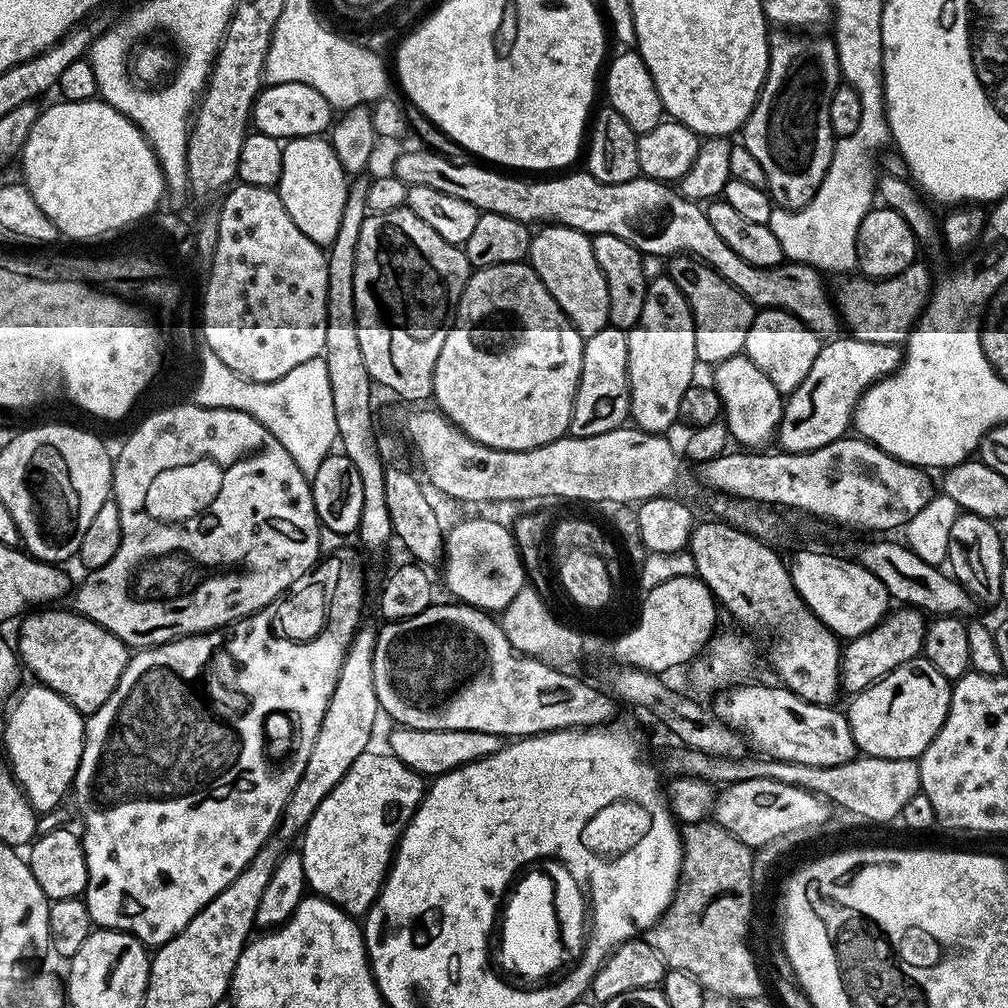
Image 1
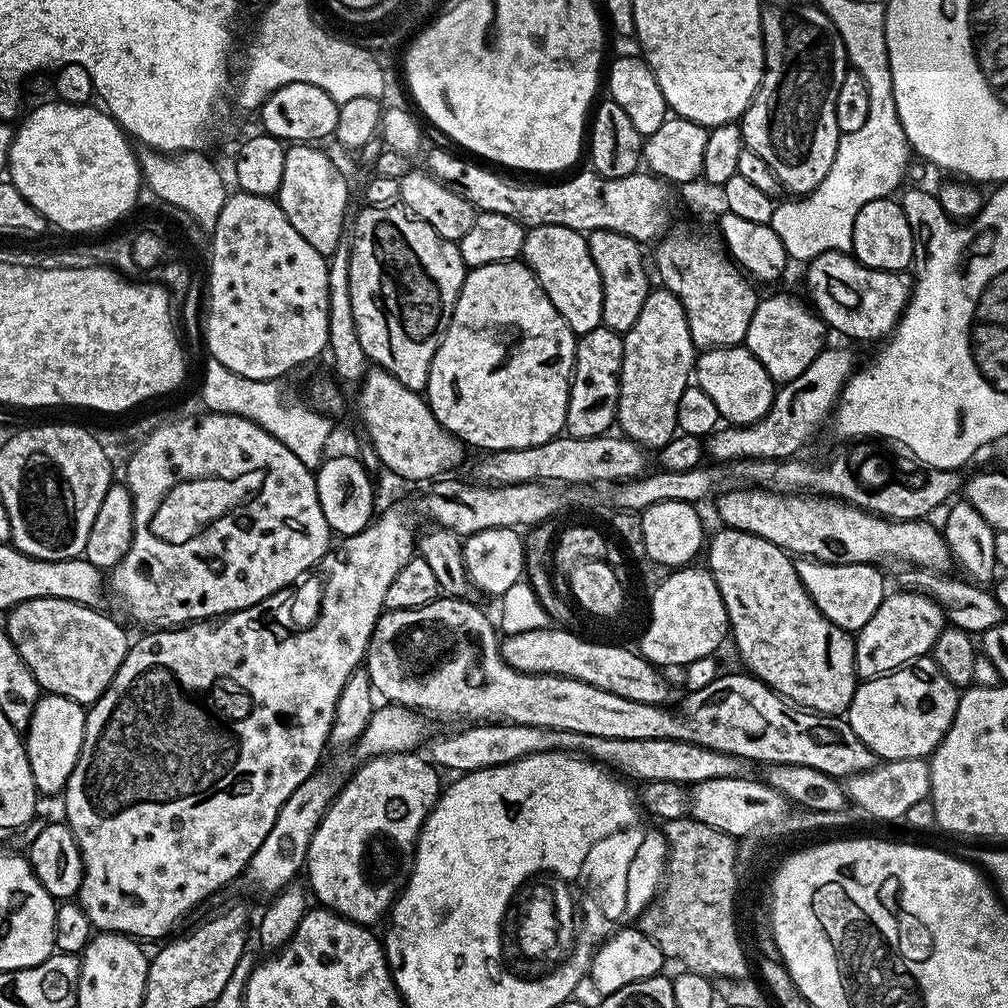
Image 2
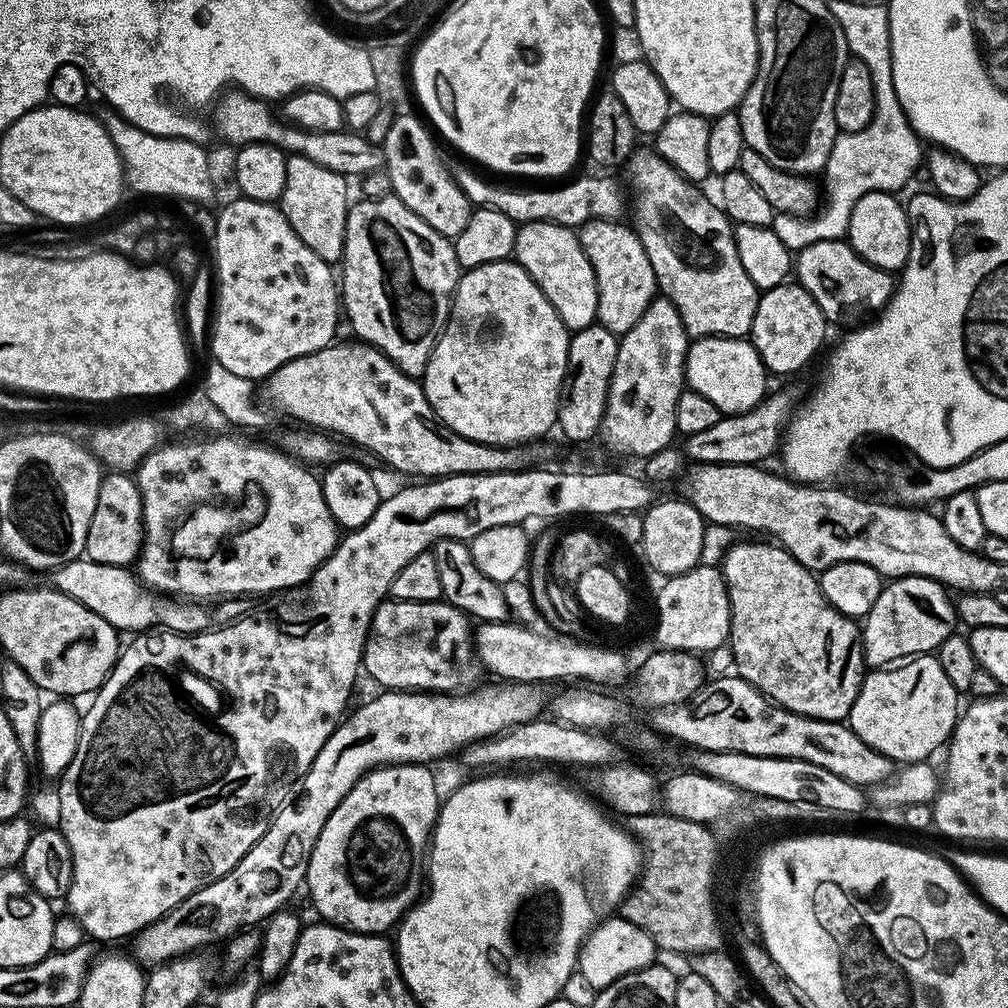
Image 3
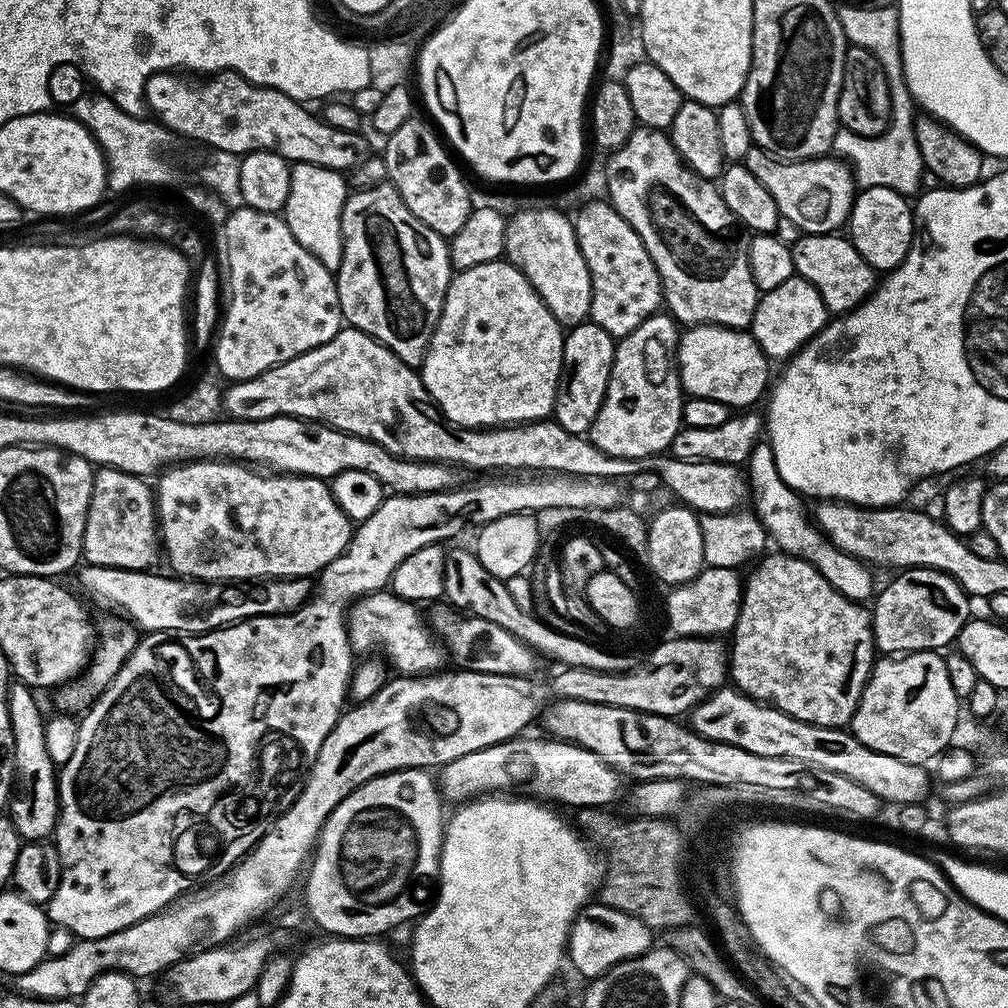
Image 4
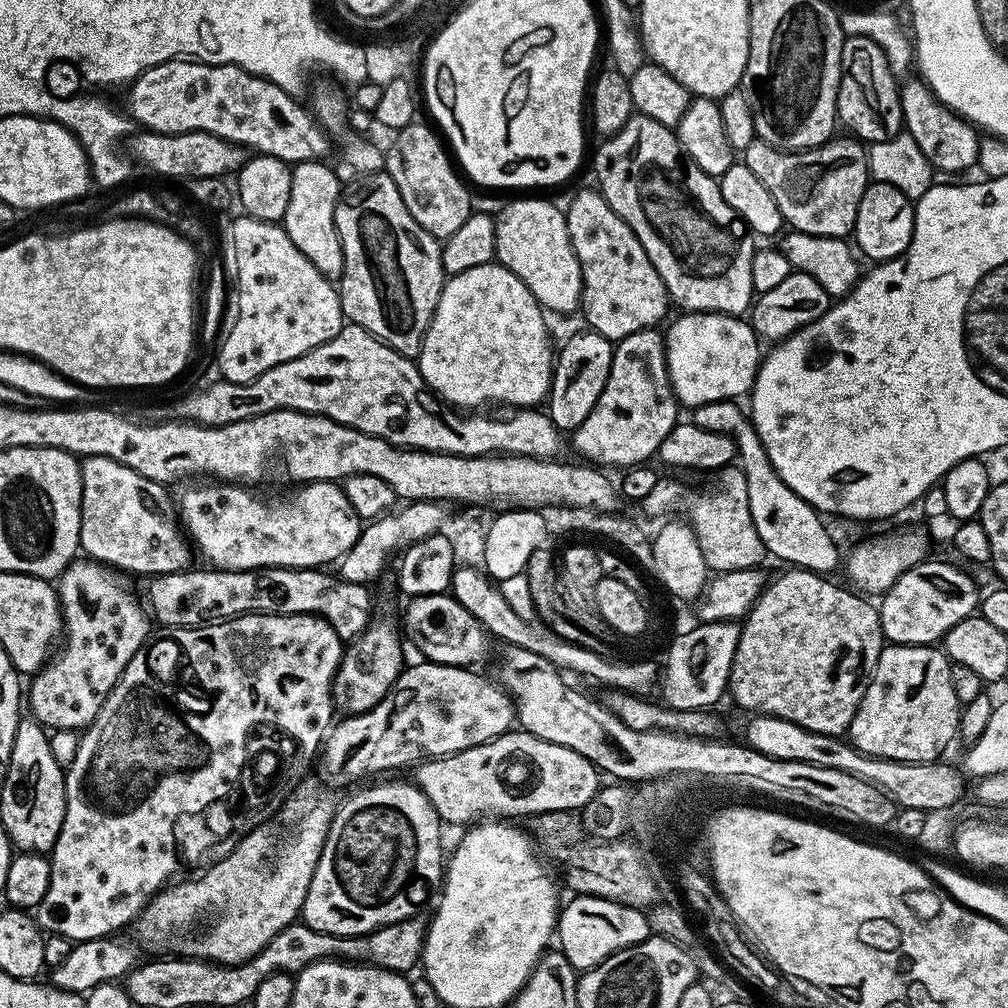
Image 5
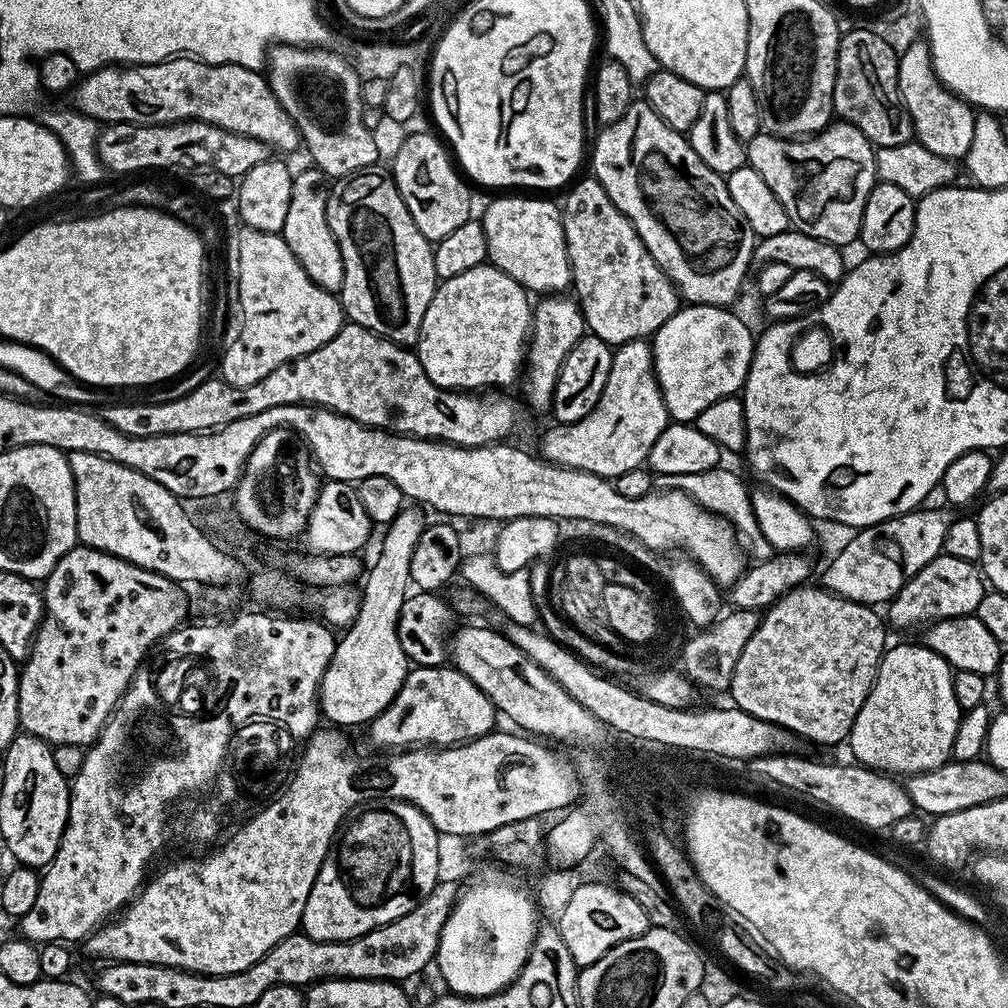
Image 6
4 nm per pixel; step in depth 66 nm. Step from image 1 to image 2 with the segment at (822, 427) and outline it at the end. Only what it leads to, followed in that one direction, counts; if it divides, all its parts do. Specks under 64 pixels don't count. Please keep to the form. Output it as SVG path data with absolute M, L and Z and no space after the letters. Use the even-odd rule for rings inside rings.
M825 347L788 384L777 387L776 397L767 414L758 422L747 426L720 426L707 437L706 452L713 461L731 462L733 460L791 460L820 432L824 423L829 423L836 401L844 384L852 377L854 363L848 348Z

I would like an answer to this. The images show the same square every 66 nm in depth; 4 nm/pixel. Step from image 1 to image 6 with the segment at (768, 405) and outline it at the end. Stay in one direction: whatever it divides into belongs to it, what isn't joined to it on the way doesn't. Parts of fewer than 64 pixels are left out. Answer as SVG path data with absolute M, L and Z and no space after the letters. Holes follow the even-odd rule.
M685 303L672 315L670 322L663 324L656 335L651 337L656 381L666 402L668 415L673 421L695 421L696 416L706 410L706 406L714 406L714 402L727 396L735 396L743 389L756 349L756 341L754 332L744 325L743 318L735 316L732 311L728 306L719 308L709 304Z

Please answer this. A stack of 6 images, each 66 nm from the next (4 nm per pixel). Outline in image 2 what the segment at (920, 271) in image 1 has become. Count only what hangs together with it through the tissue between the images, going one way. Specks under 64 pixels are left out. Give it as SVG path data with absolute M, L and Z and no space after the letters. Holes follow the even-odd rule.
M846 252L818 254L818 258L807 261L806 268L808 268L808 292L812 295L811 307L831 331L833 328L834 331L841 332L842 335L849 336L852 340L880 342L891 336L912 296L914 276L911 271L887 272L867 268L866 265L860 264L855 256Z

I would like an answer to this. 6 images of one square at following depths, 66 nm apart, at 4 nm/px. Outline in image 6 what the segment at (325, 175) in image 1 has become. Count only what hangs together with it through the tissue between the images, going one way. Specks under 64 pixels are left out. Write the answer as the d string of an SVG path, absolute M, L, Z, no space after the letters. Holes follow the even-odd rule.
M308 166L305 172L296 172L292 177L290 190L290 210L286 210L283 237L286 246L294 250L294 258L302 262L302 270L318 286L327 292L339 293L344 281L342 266L342 250L330 230L330 222L326 222L326 202L330 191L329 181L323 172L315 166Z

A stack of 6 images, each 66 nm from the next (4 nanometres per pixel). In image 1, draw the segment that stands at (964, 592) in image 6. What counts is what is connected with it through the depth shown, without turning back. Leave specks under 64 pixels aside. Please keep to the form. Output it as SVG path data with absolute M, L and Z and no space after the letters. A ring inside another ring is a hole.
M907 606L889 611L880 623L866 634L851 637L840 654L840 687L845 693L855 694L869 688L876 680L890 674L902 662L910 662L924 650L925 613Z

